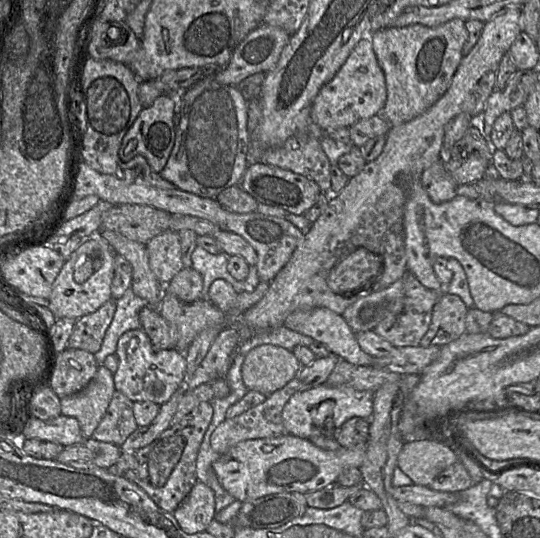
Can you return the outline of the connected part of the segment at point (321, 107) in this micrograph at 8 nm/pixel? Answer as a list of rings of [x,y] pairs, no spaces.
[[[364,36],[355,45],[335,76],[315,97],[311,119],[324,132],[341,127],[351,127],[360,120],[381,113],[387,98],[385,76],[373,51],[370,36]]]

